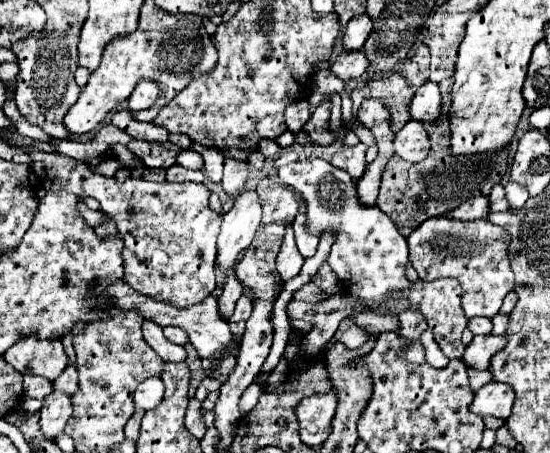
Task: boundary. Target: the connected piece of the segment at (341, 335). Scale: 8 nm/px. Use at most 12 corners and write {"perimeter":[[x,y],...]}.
{"perimeter":[[341,321],[331,343],[361,347],[367,331],[355,321]]}

